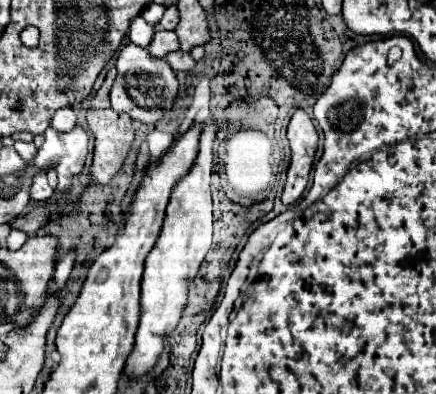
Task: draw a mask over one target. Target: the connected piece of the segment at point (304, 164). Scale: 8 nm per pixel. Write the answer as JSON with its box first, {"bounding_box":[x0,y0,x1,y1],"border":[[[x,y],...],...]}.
{"bounding_box":[280,109,318,205],"border":[[[298,109],[290,119],[288,141],[292,149],[292,161],[290,161],[288,179],[280,197],[284,205],[292,205],[304,193],[312,163],[314,163],[316,147],[318,147],[318,133],[312,125],[312,119],[302,109]]]}

